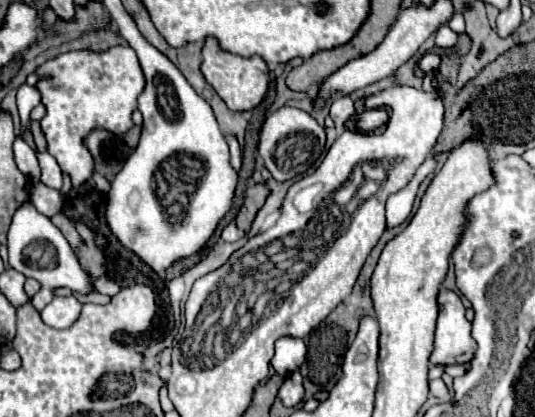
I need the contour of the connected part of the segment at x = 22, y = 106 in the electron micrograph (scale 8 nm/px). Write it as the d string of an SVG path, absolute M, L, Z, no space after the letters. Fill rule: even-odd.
M22 84L22 86L18 88L16 102L18 102L18 110L20 110L22 132L26 132L26 130L30 130L30 110L40 102L40 98L38 98L38 90L36 90L34 86Z

